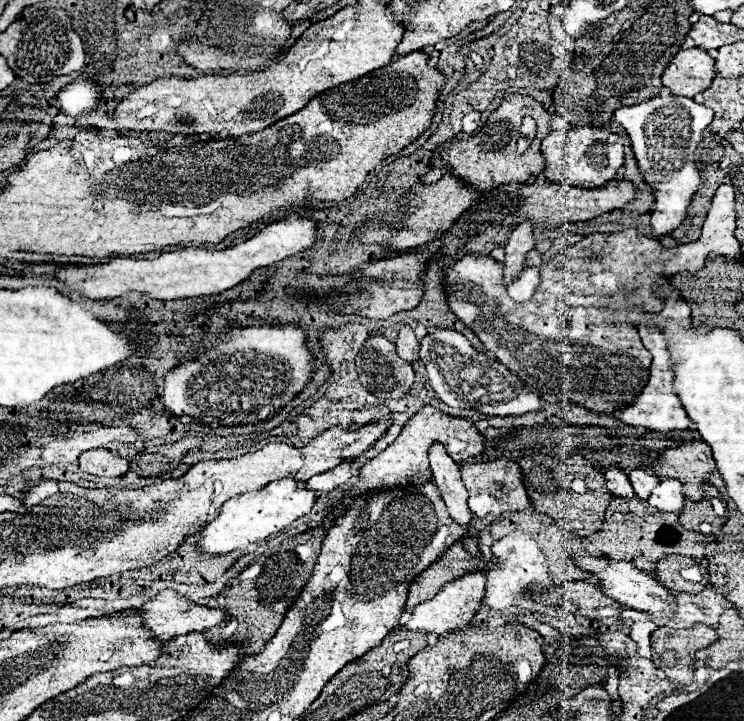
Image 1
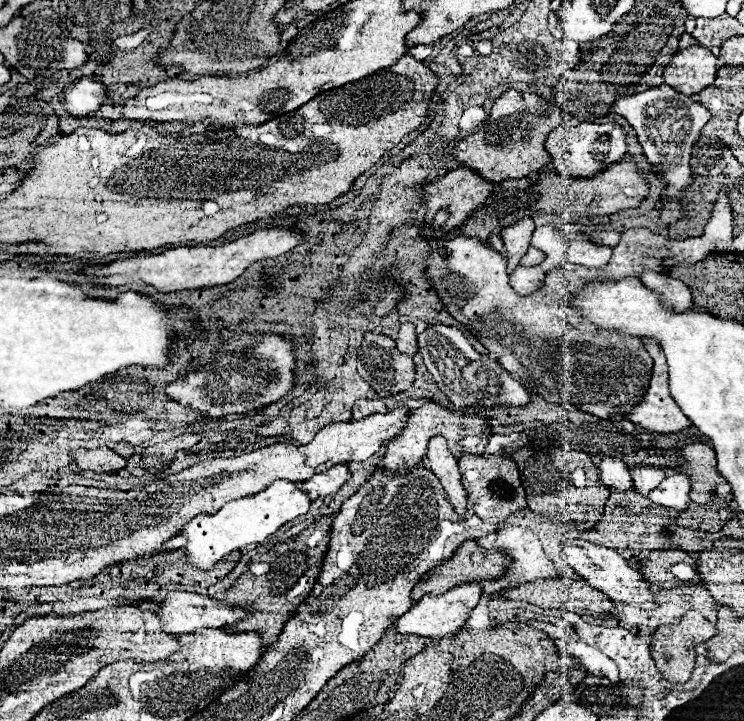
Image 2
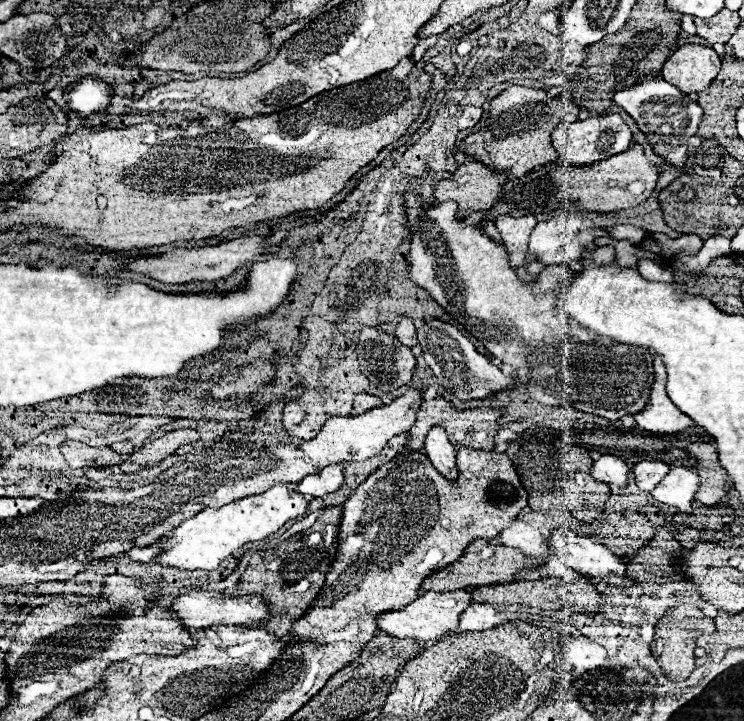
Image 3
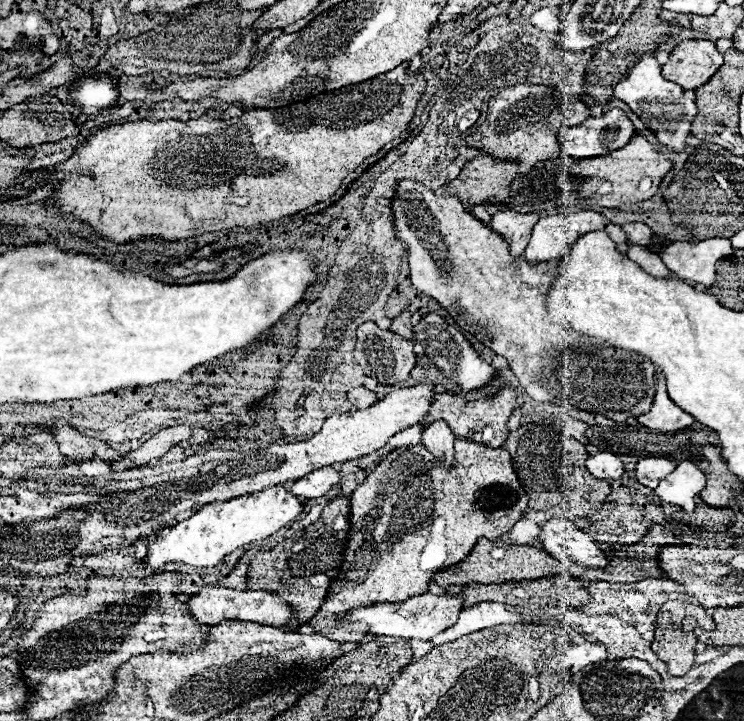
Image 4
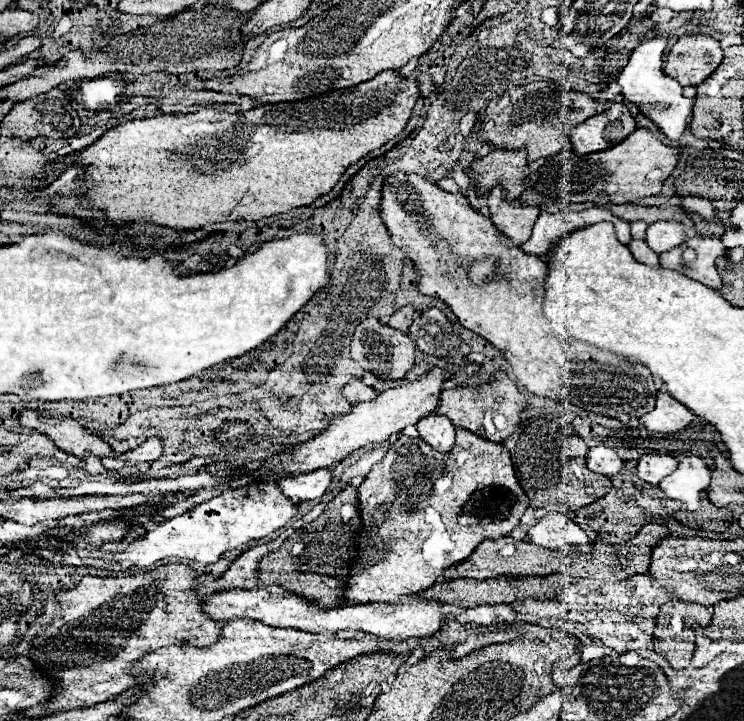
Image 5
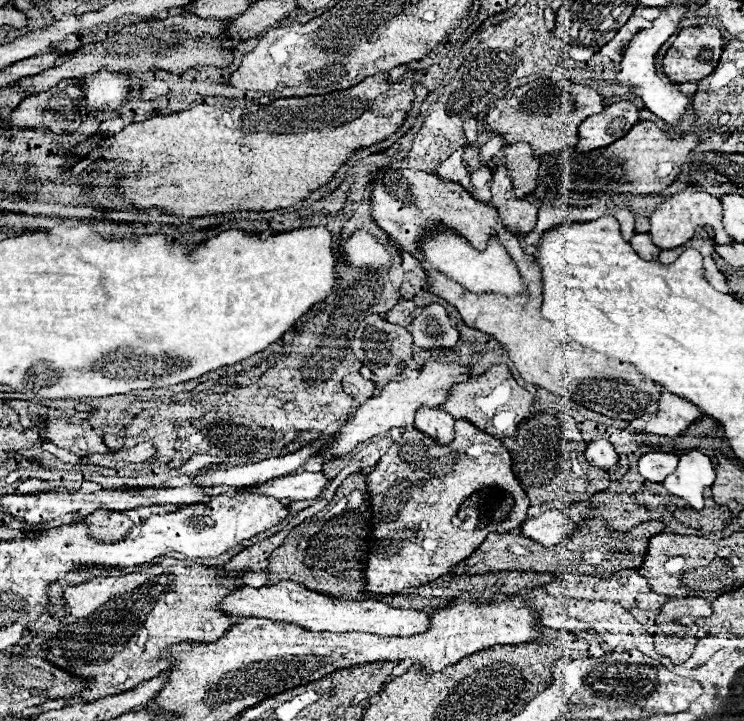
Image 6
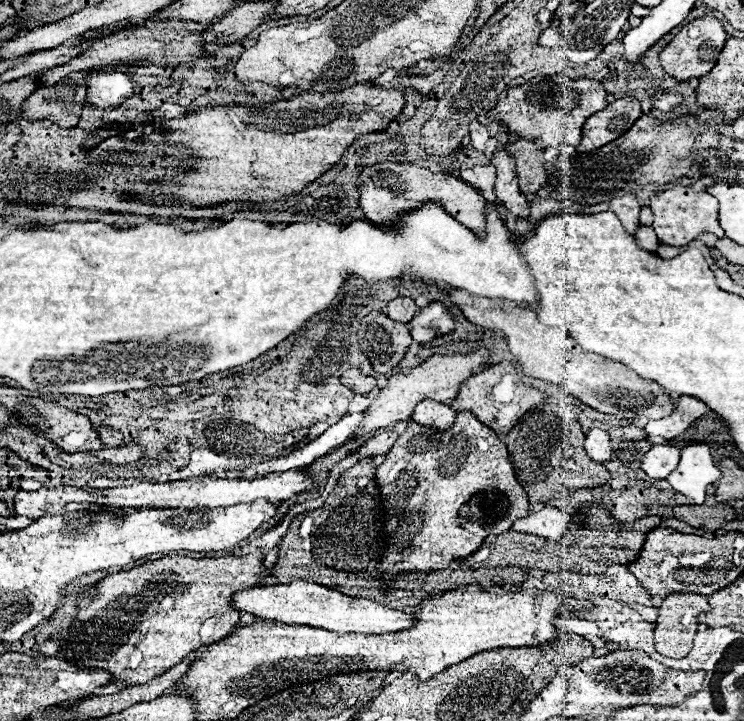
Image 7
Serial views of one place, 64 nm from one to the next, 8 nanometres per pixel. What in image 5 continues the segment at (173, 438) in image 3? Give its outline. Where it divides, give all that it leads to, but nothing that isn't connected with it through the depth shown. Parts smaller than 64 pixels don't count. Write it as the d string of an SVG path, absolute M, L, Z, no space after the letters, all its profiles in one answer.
M158 436L154 438L148 438L144 444L140 444L138 448L134 450L128 450L128 452L122 452L118 454L116 458L102 458L100 462L108 468L108 470L120 470L124 466L134 466L134 464L140 464L140 462L152 462L152 460L158 460L162 454L162 440Z

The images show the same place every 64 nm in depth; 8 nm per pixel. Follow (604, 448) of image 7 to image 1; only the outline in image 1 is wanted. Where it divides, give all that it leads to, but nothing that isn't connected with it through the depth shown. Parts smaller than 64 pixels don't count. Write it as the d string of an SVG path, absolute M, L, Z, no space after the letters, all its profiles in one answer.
M608 466L608 468L604 468L604 476L606 476L606 486L612 494L622 496L622 498L634 498L634 490L622 468Z

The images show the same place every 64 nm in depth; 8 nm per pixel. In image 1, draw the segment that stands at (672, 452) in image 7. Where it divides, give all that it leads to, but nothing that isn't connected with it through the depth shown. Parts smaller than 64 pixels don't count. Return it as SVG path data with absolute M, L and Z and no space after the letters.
M632 470L628 476L630 476L630 482L632 482L632 486L634 486L634 492L636 492L638 498L642 498L642 500L646 500L646 498L652 494L654 486L658 486L658 482L662 480L660 476L656 476L656 474L650 472L650 470Z

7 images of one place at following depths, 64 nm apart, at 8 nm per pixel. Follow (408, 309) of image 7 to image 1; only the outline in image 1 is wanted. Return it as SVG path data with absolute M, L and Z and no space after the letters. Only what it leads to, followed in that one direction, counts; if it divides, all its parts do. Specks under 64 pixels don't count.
M408 324L402 326L398 332L396 350L398 350L398 356L408 360L408 362L418 360L418 338L414 336L414 330Z

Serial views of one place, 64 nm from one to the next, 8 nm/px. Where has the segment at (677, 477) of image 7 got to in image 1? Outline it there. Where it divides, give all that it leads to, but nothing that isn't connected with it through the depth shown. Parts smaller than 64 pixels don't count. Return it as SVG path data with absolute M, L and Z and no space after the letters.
M664 478L654 492L650 494L648 502L656 508L660 508L662 512L680 512L684 508L684 484L680 480L674 478Z

